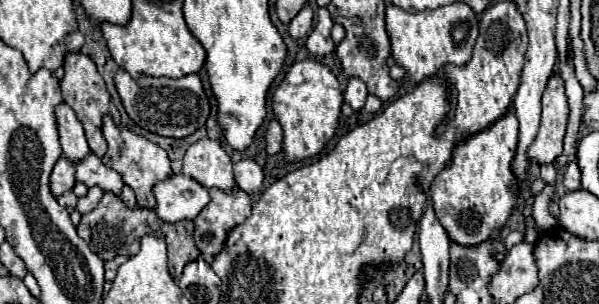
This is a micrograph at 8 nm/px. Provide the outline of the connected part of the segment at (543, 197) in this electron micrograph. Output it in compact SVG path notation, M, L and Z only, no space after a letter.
M546 185L534 199L534 205L532 205L532 215L534 215L534 221L542 227L542 229L552 229L558 225L558 221L548 213L548 203L550 203L550 197L554 195L554 185Z

